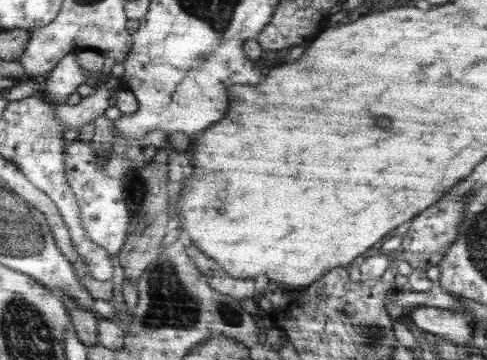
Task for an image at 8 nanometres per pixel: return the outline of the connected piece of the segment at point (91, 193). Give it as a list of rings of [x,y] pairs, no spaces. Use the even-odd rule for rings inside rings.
[[[105,116],[95,121],[95,133],[90,141],[78,140],[77,129],[65,131],[66,169],[71,190],[75,193],[82,210],[82,223],[90,240],[103,247],[112,256],[118,256],[130,236],[130,211],[125,201],[124,188],[126,174],[138,169],[141,164],[149,164],[155,153],[165,148],[169,134],[163,130],[147,133],[141,139],[125,139],[117,135],[115,121]]]

